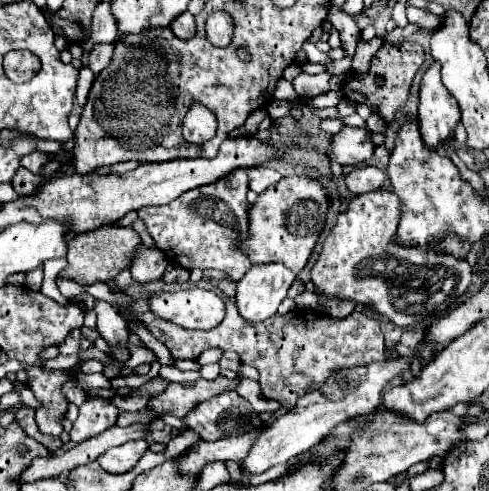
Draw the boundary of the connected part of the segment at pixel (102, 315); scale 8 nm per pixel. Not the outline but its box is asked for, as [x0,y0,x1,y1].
[94,299,128,345]

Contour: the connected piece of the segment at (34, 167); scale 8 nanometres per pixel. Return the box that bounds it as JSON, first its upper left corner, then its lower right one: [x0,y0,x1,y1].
[22,151,48,173]

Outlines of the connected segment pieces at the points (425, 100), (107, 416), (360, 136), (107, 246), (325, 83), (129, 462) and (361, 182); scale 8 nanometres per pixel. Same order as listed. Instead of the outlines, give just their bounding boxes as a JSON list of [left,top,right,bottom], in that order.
[[418,61,460,149],[70,399,118,443],[326,127,374,165],[58,225,140,285],[294,73,330,97],[96,439,148,475],[344,167,386,195]]

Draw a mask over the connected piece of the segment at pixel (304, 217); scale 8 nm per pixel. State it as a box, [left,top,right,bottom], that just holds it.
[238,175,328,273]

